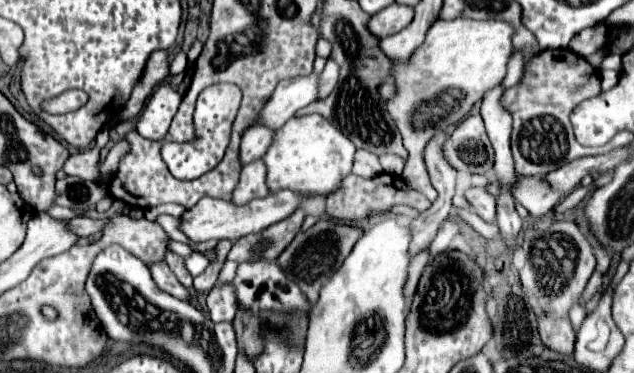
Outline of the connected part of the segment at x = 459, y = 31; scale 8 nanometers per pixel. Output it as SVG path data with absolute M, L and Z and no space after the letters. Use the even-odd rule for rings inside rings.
M463 16L437 20L427 32L427 38L423 46L419 46L415 58L411 58L411 66L395 66L395 84L399 94L389 100L389 114L393 116L409 152L401 176L407 186L425 194L431 202L437 198L437 192L431 186L425 168L425 144L439 130L463 120L463 116L483 100L487 90L501 84L507 74L507 64L515 52L513 34L513 24L505 20L473 20Z

